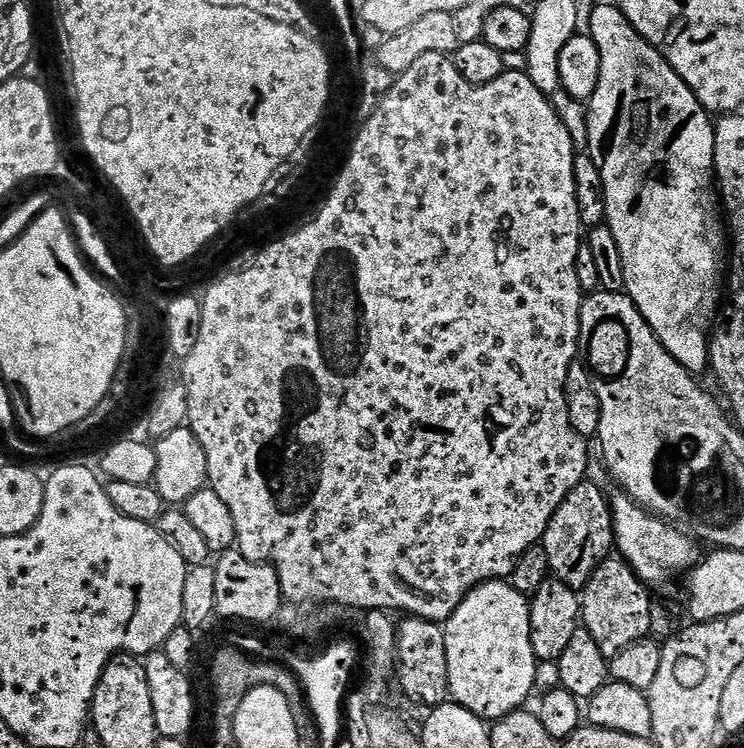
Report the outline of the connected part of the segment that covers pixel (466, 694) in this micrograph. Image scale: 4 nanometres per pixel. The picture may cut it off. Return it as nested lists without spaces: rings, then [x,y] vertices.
[[[487,580],[484,584],[479,584],[473,588],[463,602],[454,610],[454,614],[443,625],[446,634],[446,666],[450,670],[450,690],[451,699],[455,703],[461,704],[466,710],[470,710],[474,715],[480,717],[485,722],[495,722],[504,716],[509,716],[512,712],[519,712],[525,707],[528,695],[533,695],[535,686],[535,668],[538,663],[534,654],[534,646],[530,646],[530,600],[523,596],[518,590],[512,588],[511,583],[504,580]]]

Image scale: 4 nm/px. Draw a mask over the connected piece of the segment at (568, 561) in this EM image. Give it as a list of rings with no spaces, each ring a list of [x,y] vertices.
[[[591,480],[582,481],[555,511],[541,544],[550,561],[550,574],[577,592],[583,591],[594,570],[611,555],[615,545],[611,503],[607,495],[604,496]]]

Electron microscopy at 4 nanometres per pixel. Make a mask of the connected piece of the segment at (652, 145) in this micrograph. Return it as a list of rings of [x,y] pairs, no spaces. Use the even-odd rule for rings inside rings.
[[[611,3],[596,8],[592,13],[587,13],[587,35],[592,37],[598,57],[598,71],[596,73],[596,89],[592,92],[592,99],[587,101],[588,115],[588,149],[592,160],[600,168],[602,174],[602,186],[604,187],[604,201],[606,210],[604,219],[606,227],[614,234],[618,242],[618,250],[622,250],[622,270],[624,271],[624,292],[636,304],[636,309],[646,318],[646,322],[654,330],[654,334],[666,346],[666,350],[688,372],[693,374],[707,373],[708,342],[710,339],[710,325],[717,319],[718,305],[722,300],[722,272],[720,276],[720,259],[726,256],[726,224],[722,219],[722,208],[718,203],[718,192],[714,187],[714,138],[716,130],[713,117],[708,109],[701,106],[698,98],[686,86],[686,82],[680,75],[665,62],[660,50],[646,38],[638,34],[638,30],[626,18],[622,9]]]

